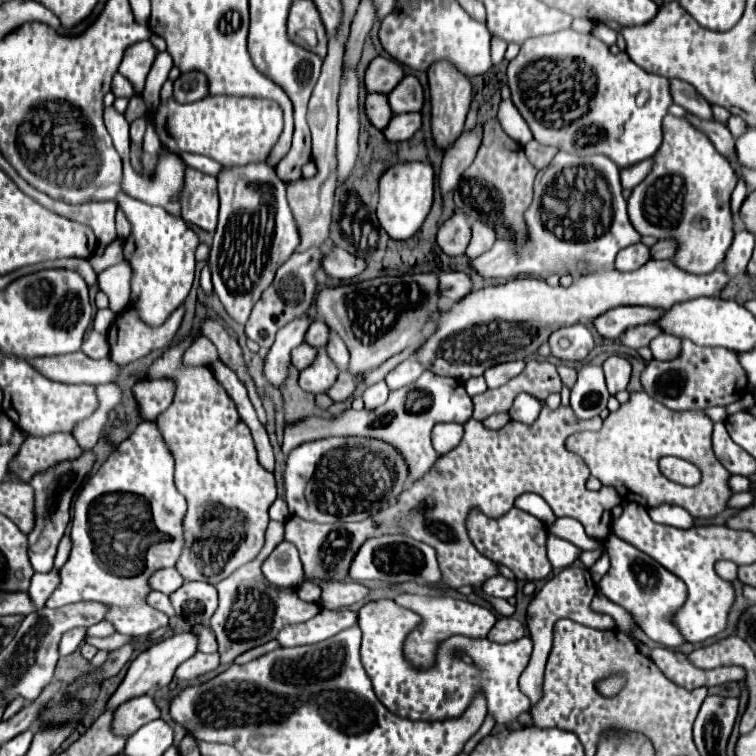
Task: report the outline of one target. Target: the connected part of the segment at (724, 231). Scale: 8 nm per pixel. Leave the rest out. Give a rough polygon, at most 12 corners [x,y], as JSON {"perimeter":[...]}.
{"perimeter":[[667,114],[653,170],[627,202],[641,236],[675,240],[697,276],[733,240],[739,178]]}

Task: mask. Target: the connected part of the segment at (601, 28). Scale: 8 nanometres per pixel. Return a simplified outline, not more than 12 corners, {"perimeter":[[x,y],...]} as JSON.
{"perimeter":[[595,24],[593,34],[607,46],[615,44],[617,34],[605,24]]}

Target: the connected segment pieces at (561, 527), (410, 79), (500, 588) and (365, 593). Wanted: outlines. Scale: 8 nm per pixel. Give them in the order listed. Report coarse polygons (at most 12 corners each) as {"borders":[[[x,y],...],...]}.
{"borders":[[[557,518],[549,528],[577,548],[599,550],[601,540],[589,538],[575,518]],[[405,76],[387,96],[395,114],[421,112],[423,86]],[[505,576],[483,584],[483,594],[493,598],[515,596],[517,584]],[[355,580],[319,582],[325,608],[369,600],[371,590]]]}

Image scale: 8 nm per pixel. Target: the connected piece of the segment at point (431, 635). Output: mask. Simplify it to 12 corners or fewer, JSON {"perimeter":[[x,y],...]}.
{"perimeter":[[397,594],[421,628],[405,642],[419,668],[453,634],[487,636],[497,616],[466,599]]}

